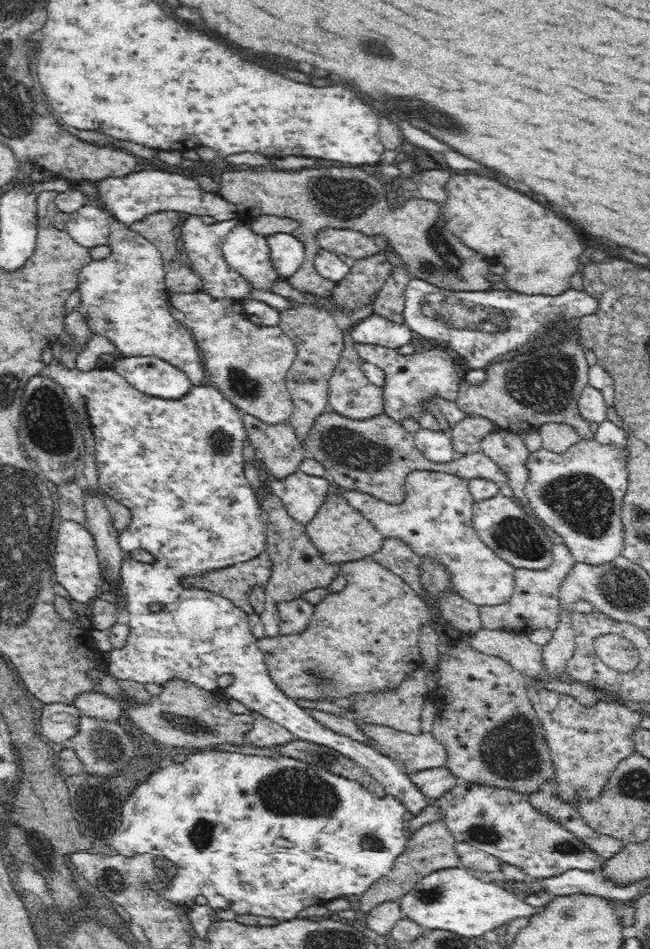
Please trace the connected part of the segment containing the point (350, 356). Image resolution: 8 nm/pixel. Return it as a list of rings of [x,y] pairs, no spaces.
[[[370,304],[370,306],[362,308],[362,310],[348,313],[345,320],[342,321],[345,324],[342,331],[344,333],[344,350],[341,351],[340,359],[337,360],[332,375],[328,379],[327,396],[331,412],[342,414],[346,418],[355,420],[365,420],[384,413],[383,390],[370,383],[364,376],[363,371],[360,370],[358,364],[360,357],[356,350],[356,342],[352,336],[353,330],[363,320],[371,317],[373,312],[373,305]]]

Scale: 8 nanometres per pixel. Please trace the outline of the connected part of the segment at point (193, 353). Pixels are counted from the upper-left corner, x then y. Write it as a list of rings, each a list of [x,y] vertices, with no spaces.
[[[108,218],[109,236],[107,244],[112,248],[112,254],[106,260],[92,260],[81,268],[78,275],[77,288],[82,300],[80,305],[88,313],[88,328],[93,335],[101,336],[110,341],[117,350],[117,357],[138,358],[140,356],[154,356],[168,364],[183,370],[193,386],[204,384],[206,381],[204,363],[193,334],[185,323],[176,320],[172,315],[168,302],[168,292],[165,284],[164,264],[160,251],[143,235],[118,222],[115,218]]]

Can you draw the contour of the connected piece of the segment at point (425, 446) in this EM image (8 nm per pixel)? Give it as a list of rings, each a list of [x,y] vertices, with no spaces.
[[[422,428],[414,436],[414,441],[422,454],[432,462],[452,462],[453,459],[461,456],[454,450],[450,434],[442,430],[434,431]]]

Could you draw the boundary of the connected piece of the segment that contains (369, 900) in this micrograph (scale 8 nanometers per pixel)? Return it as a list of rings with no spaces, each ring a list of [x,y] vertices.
[[[437,819],[432,823],[423,824],[413,835],[409,835],[405,851],[396,858],[394,866],[382,878],[379,878],[364,894],[357,905],[360,910],[370,912],[380,904],[398,901],[407,893],[413,884],[424,875],[432,874],[433,871],[458,868],[461,862],[460,855],[456,852],[455,840],[452,833],[443,820]]]

